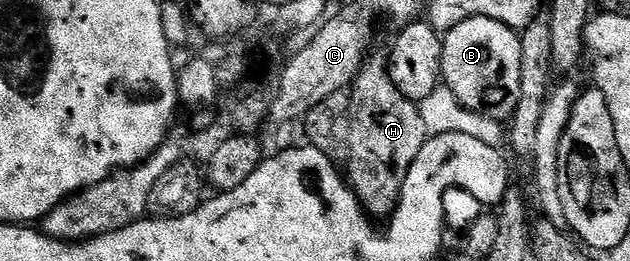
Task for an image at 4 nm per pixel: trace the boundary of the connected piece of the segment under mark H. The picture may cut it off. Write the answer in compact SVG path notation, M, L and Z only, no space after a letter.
M369 54L355 79L352 80L350 94L352 96L352 132L346 164L346 179L359 199L361 207L368 212L369 216L388 217L395 211L400 201L402 185L410 173L410 165L414 165L418 153L422 153L422 145L430 136L420 116L419 106L406 98L389 77L387 54Z

